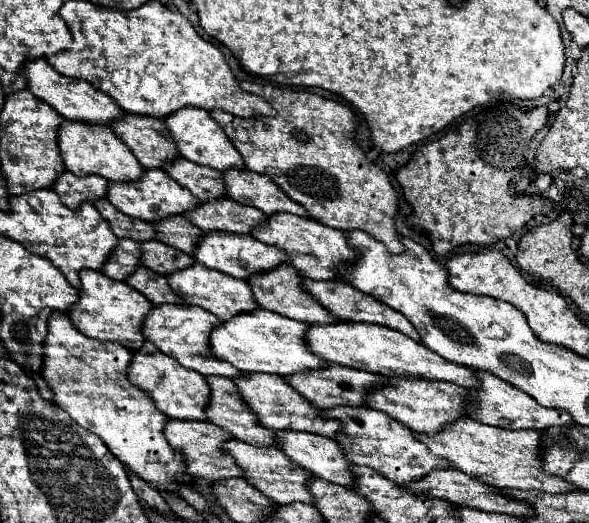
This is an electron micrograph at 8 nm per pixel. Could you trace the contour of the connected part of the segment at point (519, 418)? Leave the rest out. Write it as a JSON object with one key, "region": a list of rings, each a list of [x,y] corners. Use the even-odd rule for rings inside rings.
{"region":[[[477,371],[479,379],[481,379],[481,391],[471,391],[477,401],[473,403],[473,411],[469,411],[469,417],[485,423],[485,425],[493,425],[493,427],[503,427],[503,429],[547,429],[547,427],[553,427],[553,425],[559,425],[559,427],[571,427],[573,425],[573,419],[567,411],[561,411],[561,409],[545,409],[541,407],[531,395],[525,395],[523,391],[515,389],[513,385],[509,385],[507,381],[499,379],[497,375],[491,375],[487,371]]]}

